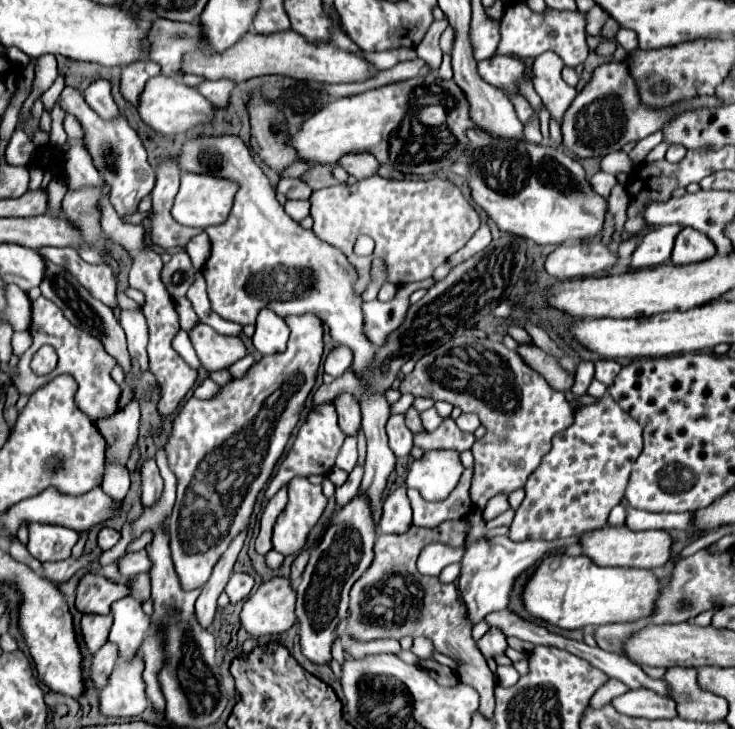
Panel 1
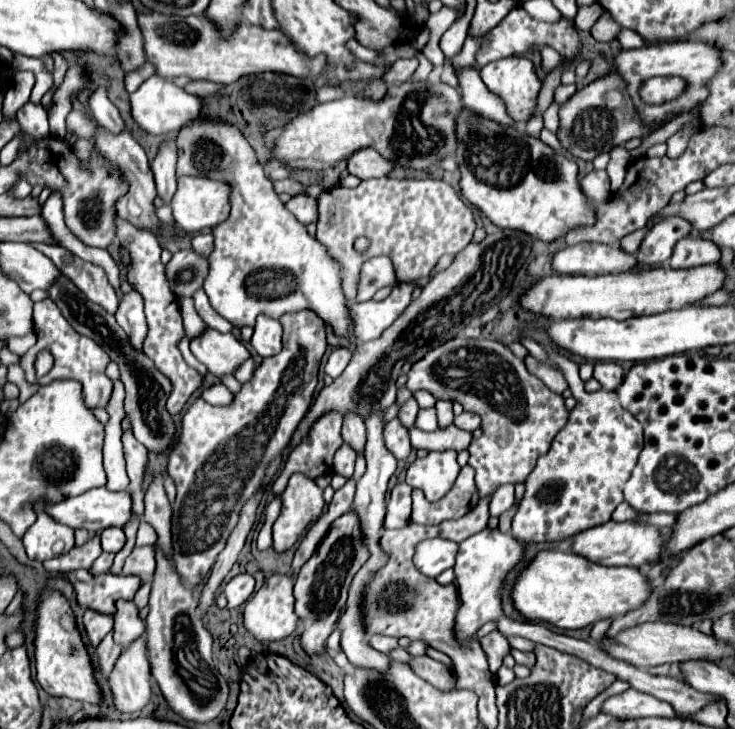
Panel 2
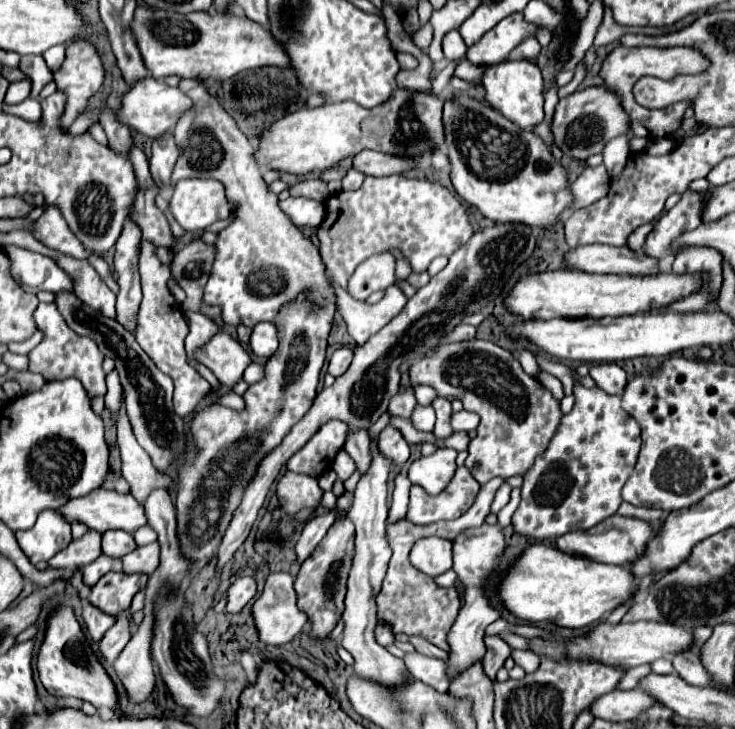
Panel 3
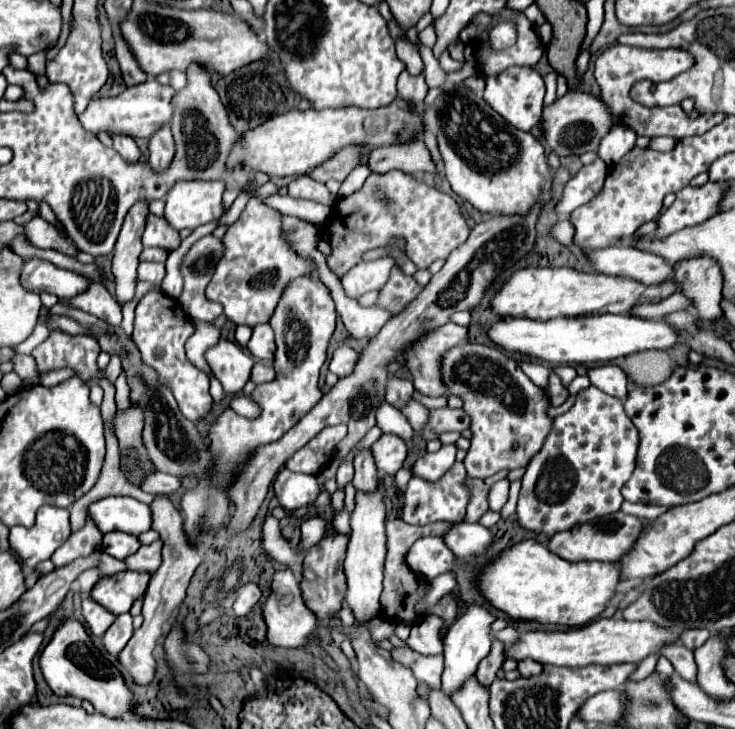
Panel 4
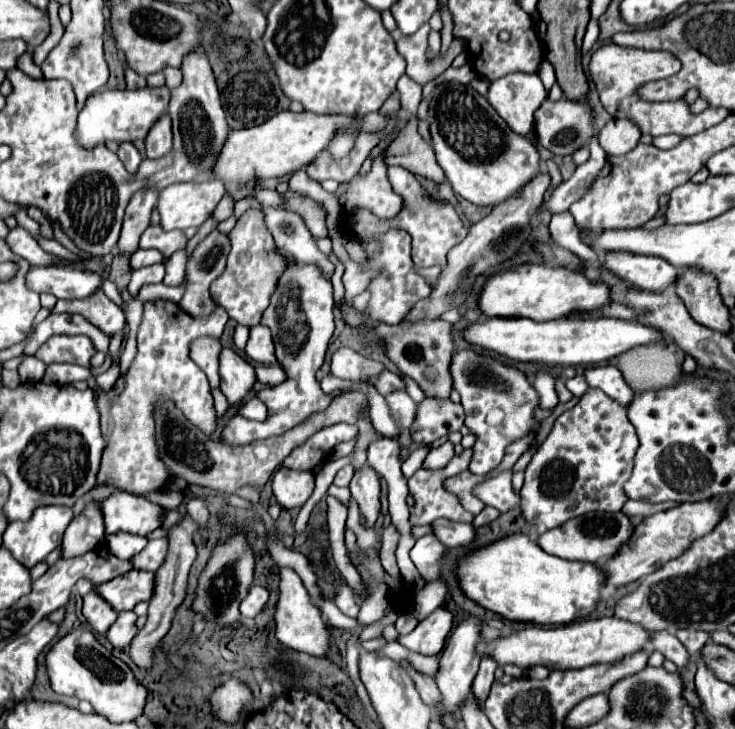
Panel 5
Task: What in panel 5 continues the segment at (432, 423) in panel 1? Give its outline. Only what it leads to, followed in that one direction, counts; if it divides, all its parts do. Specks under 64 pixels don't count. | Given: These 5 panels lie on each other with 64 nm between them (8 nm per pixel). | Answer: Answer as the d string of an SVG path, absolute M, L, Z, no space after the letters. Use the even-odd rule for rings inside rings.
M394 390L394 392L386 394L386 404L392 412L396 426L402 430L410 428L410 420L414 420L414 412L416 412L416 402L406 392Z

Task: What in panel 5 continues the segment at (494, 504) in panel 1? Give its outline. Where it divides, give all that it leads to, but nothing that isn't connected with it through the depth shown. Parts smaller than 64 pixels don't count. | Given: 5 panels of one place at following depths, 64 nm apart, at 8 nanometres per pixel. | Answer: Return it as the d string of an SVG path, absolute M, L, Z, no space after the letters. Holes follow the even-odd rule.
M504 470L476 484L474 496L478 496L486 506L494 506L500 512L508 512L520 504L520 492L516 492L512 486L512 470Z

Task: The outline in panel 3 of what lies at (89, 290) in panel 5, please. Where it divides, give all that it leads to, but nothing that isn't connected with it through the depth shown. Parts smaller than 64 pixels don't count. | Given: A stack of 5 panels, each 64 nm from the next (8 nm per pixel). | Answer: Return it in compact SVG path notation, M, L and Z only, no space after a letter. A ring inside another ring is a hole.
M6 246L6 254L12 260L12 276L28 292L72 292L74 280L52 258L22 250L18 246Z

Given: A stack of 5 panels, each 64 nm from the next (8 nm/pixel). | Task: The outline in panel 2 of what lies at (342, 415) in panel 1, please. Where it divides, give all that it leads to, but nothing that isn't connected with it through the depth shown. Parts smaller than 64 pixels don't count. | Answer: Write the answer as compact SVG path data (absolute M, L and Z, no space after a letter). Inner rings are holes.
M350 412L350 416L344 416L342 436L344 436L344 442L350 444L350 448L356 454L364 452L364 446L366 446L366 428L364 428L364 420L360 416L354 416L352 412Z

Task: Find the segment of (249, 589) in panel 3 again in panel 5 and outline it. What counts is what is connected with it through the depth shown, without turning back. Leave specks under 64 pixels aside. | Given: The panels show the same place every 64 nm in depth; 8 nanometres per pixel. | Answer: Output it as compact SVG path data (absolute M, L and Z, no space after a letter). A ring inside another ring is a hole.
M252 586L250 596L246 596L246 600L242 602L242 616L244 618L256 618L264 610L268 598L270 598L270 592L266 588Z

